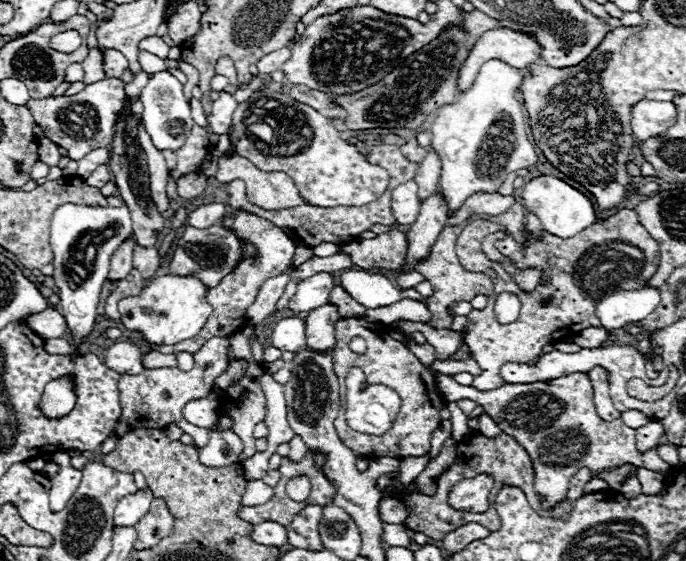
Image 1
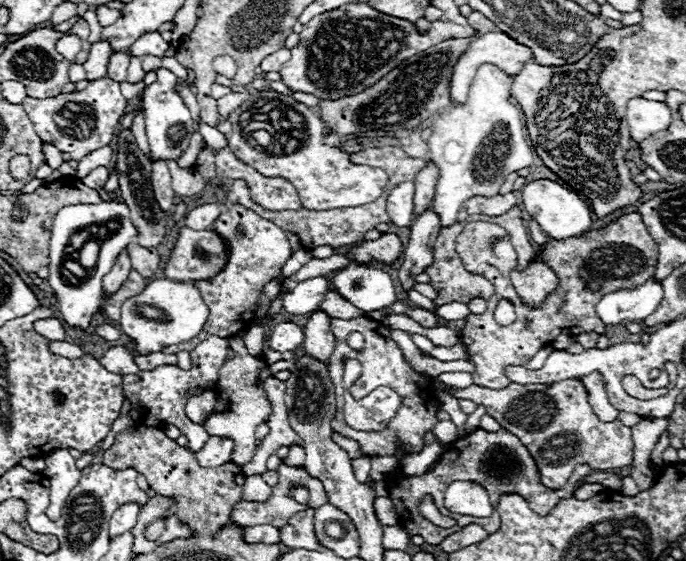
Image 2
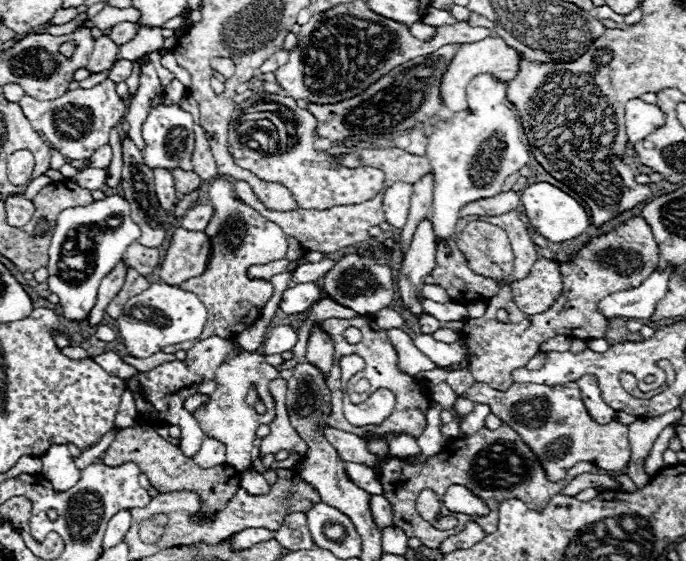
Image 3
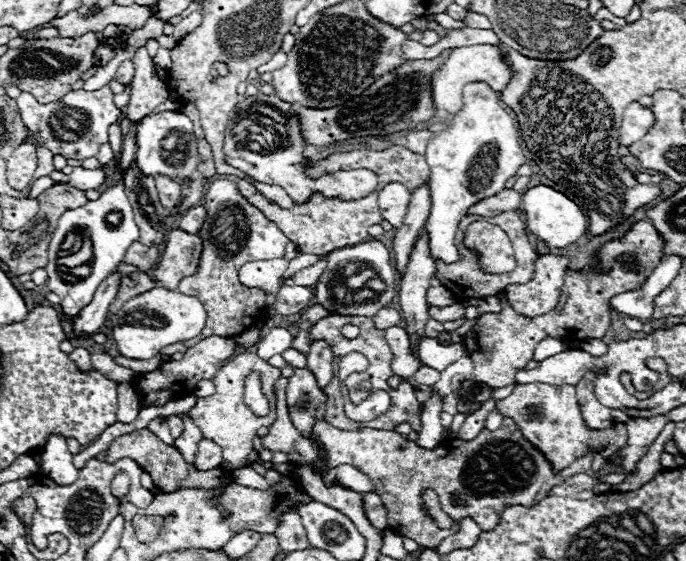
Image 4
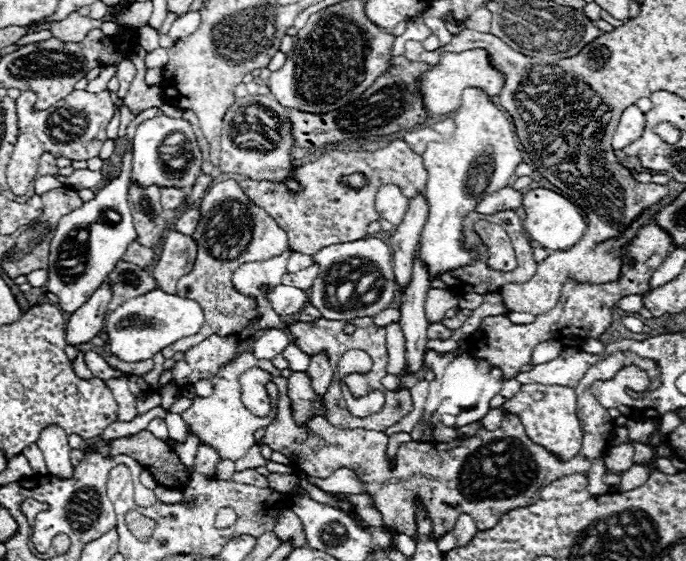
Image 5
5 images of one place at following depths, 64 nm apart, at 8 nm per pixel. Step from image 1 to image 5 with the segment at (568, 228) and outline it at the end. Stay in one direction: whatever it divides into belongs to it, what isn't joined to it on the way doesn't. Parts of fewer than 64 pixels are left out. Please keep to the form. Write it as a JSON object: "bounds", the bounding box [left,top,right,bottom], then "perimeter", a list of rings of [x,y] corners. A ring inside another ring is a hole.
{"bounds":[524,188,586,250],"perimeter":[[[536,188],[524,194],[524,210],[526,210],[526,218],[524,218],[524,228],[526,234],[530,236],[532,242],[536,242],[542,248],[548,250],[568,250],[572,248],[586,232],[586,220],[580,214],[580,210],[566,200],[564,196],[546,190],[546,188]]]}

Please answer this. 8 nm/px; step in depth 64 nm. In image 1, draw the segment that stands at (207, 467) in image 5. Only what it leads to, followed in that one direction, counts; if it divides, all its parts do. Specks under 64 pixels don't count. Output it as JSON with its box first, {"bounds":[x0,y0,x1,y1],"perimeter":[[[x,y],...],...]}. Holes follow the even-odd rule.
{"bounds":[198,418,242,466],"perimeter":[[[222,418],[218,430],[210,432],[210,442],[198,450],[198,460],[204,466],[230,466],[238,462],[242,442],[232,432],[230,418]]]}

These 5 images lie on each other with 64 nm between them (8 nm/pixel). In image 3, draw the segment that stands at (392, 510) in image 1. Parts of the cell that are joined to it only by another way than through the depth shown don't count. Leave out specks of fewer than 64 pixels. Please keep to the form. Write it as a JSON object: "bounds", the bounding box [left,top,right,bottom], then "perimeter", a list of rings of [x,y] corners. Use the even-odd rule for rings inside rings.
{"bounds":[370,494,392,530],"perimeter":[[[378,494],[370,496],[370,512],[380,530],[392,526],[392,508],[384,496],[378,496]]]}

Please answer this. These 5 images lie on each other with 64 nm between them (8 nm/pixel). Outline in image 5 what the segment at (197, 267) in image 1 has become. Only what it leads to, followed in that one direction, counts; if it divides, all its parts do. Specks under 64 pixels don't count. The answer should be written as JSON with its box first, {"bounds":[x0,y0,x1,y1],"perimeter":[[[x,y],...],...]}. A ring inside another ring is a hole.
{"bounds":[152,230,196,294],"perimeter":[[[170,230],[164,238],[162,252],[152,270],[152,276],[164,292],[176,294],[178,278],[186,276],[192,270],[194,260],[196,260],[196,242],[190,236]]]}

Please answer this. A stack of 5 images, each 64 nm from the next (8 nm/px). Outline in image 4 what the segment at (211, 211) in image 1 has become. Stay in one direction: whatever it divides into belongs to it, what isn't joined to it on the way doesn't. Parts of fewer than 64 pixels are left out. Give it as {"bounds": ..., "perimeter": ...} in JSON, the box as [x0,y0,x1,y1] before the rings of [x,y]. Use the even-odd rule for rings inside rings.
{"bounds":[178,206,206,234],"perimeter":[[[194,206],[194,208],[188,208],[180,220],[178,220],[178,228],[188,232],[188,234],[198,234],[198,230],[202,228],[202,222],[206,218],[206,208],[204,206]]]}

